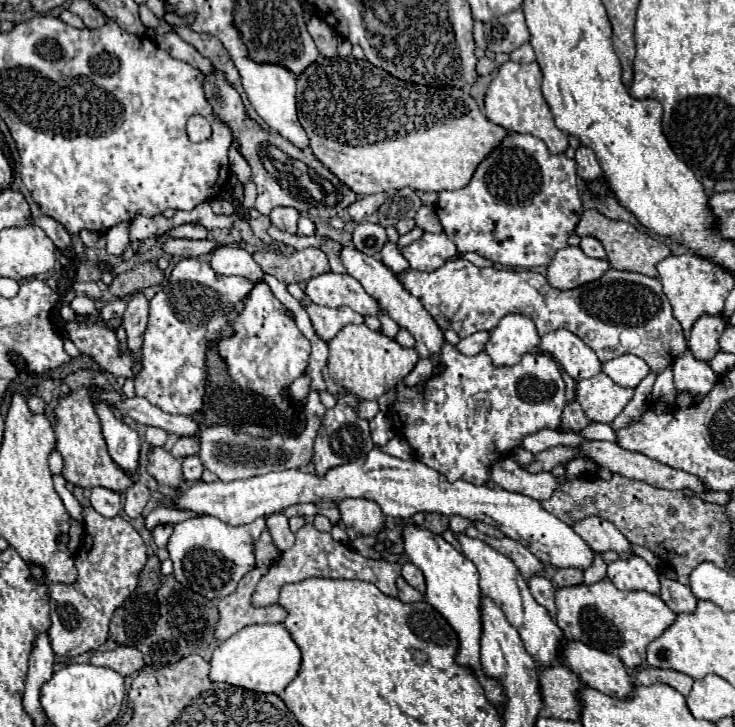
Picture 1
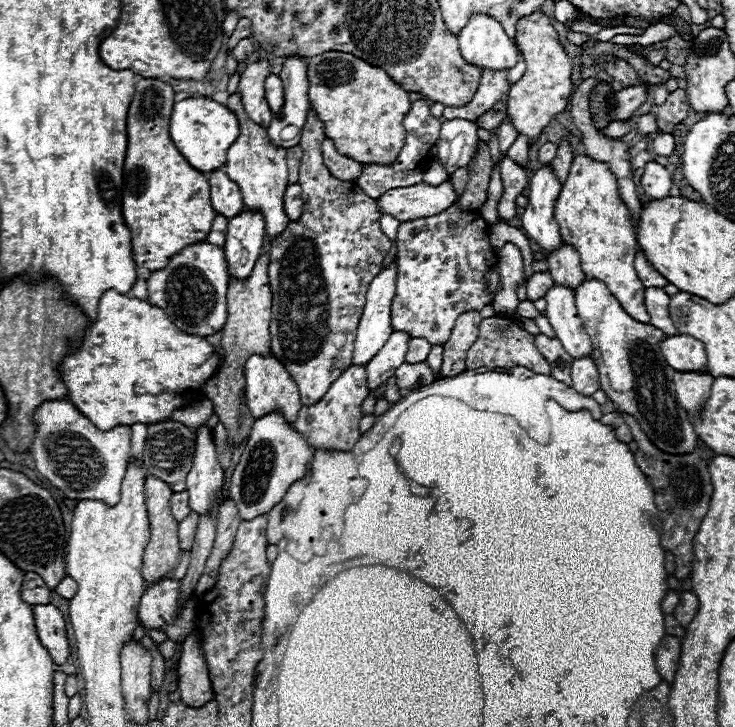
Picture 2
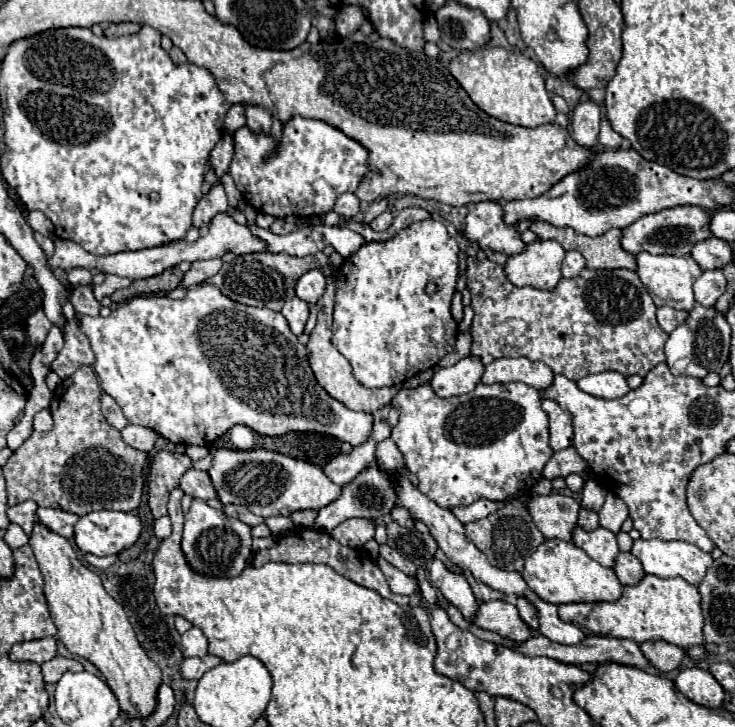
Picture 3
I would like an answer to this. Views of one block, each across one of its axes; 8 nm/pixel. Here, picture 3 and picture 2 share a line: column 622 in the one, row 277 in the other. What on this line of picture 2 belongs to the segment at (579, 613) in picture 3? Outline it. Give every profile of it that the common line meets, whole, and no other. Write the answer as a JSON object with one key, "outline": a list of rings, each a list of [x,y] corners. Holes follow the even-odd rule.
{"outline":[[[576,156],[558,196],[554,218],[560,226],[562,240],[578,252],[584,274],[604,282],[630,318],[648,324],[650,314],[644,306],[644,286],[634,270],[634,256],[638,252],[634,224],[626,204],[618,196],[616,178],[608,172],[608,166],[588,156]]]}

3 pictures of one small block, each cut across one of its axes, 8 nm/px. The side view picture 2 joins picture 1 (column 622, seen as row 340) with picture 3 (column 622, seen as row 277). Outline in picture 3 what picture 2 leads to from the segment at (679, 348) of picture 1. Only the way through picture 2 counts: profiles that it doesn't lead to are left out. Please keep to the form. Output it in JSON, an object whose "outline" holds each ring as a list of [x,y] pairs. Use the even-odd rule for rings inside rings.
{"outline":[[[468,258],[468,272],[466,272],[466,284],[472,292],[472,308],[474,308],[474,320],[472,320],[472,356],[480,358],[482,364],[490,364],[498,358],[516,358],[516,356],[524,356],[532,362],[544,362],[554,374],[562,374],[570,380],[580,380],[588,374],[598,374],[598,372],[608,372],[608,370],[614,370],[614,372],[620,372],[624,376],[632,376],[632,374],[638,374],[638,376],[646,376],[650,368],[658,366],[660,362],[664,362],[664,342],[668,340],[668,334],[658,326],[656,322],[656,306],[652,302],[652,298],[648,296],[646,288],[640,284],[640,278],[636,276],[636,272],[632,270],[624,270],[624,268],[616,268],[616,270],[588,270],[584,268],[576,278],[562,278],[558,282],[558,286],[554,290],[538,290],[538,288],[532,288],[532,286],[514,286],[506,276],[504,276],[504,270],[500,264],[496,262],[490,262],[488,258],[484,260],[478,260],[478,258]]]}

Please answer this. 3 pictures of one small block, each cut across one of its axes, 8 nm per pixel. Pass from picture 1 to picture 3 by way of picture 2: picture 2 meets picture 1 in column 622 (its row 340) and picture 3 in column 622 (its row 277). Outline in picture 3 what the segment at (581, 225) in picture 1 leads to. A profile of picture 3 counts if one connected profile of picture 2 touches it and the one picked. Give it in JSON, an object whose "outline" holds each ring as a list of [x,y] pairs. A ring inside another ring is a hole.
{"outline":[[[532,222],[530,230],[540,240],[556,240],[564,250],[576,250],[586,258],[586,268],[590,270],[612,270],[612,268],[626,268],[634,270],[636,260],[632,254],[624,252],[620,246],[622,232],[618,228],[608,230],[602,236],[590,238],[584,234],[572,232],[572,228],[556,228],[544,222]]]}

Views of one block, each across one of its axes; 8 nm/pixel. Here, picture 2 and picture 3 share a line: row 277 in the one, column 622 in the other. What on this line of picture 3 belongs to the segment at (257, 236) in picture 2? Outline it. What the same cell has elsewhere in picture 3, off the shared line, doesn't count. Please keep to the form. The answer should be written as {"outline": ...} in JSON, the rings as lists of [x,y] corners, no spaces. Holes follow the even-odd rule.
{"outline":[[[676,206],[676,208],[666,208],[654,214],[646,214],[628,228],[622,230],[620,244],[626,252],[638,254],[642,250],[648,250],[650,254],[674,254],[674,256],[686,256],[690,254],[692,244],[710,238],[708,232],[708,220],[710,214],[704,208],[698,206]]]}

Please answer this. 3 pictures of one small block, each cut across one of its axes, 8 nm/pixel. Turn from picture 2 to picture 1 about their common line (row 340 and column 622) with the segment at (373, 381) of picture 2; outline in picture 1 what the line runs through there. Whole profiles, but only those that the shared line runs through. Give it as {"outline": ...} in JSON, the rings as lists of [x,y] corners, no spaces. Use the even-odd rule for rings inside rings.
{"outline":[[[600,372],[588,380],[580,380],[576,384],[576,394],[588,418],[610,424],[632,400],[634,388],[618,386],[610,376]]]}

